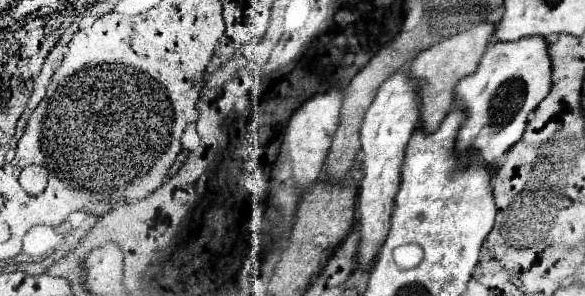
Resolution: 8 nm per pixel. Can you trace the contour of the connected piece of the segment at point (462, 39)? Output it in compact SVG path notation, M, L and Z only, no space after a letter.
M488 20L474 24L472 28L458 32L450 38L444 38L442 42L430 46L428 50L420 52L412 64L410 64L410 74L416 78L426 80L426 86L420 88L420 98L422 98L422 128L426 132L434 132L438 130L440 122L446 118L446 114L452 110L452 102L454 102L454 86L458 84L460 78L464 78L466 74L472 74L482 58L482 54L486 52L490 38L494 36L496 26Z

